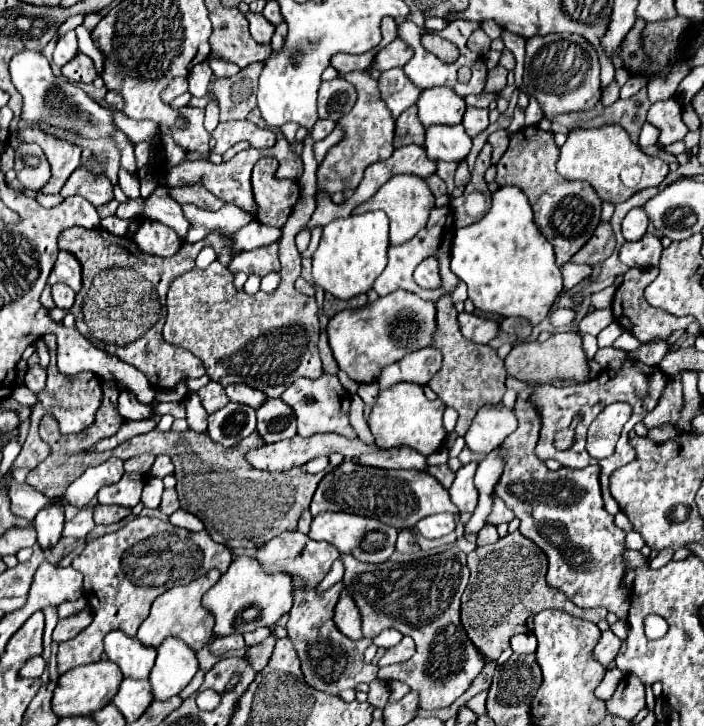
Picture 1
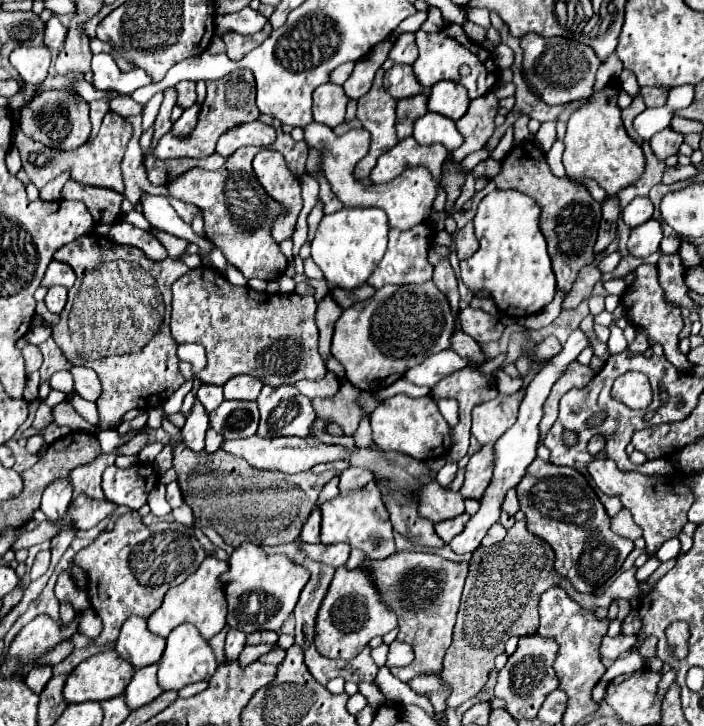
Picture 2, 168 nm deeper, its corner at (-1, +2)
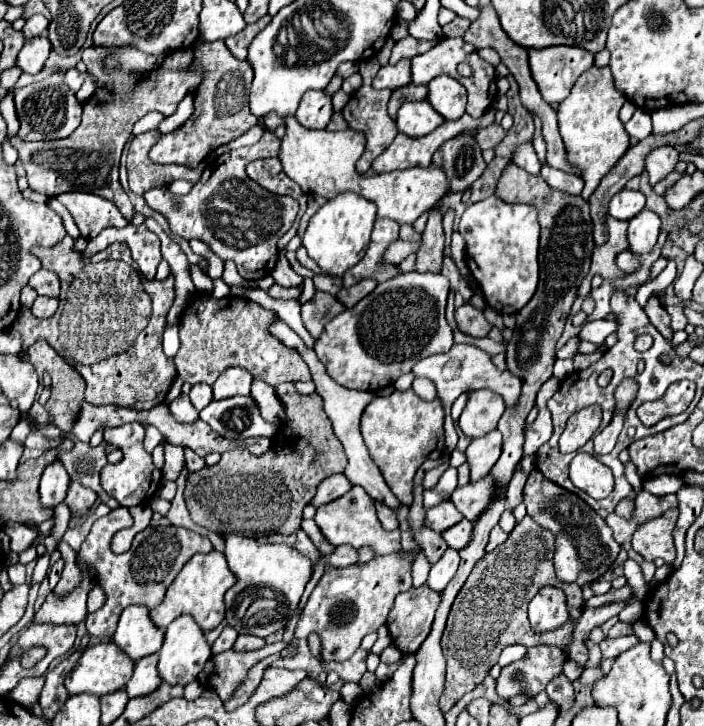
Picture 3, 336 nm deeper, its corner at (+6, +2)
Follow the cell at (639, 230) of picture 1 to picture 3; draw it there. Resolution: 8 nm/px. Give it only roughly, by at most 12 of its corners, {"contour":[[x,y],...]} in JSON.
{"contour":[[623,189],[609,203],[609,215],[629,221],[645,209],[641,191]]}

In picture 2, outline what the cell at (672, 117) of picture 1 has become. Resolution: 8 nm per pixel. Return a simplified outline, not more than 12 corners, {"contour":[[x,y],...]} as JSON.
{"contour":[[668,129],[650,139],[660,161],[678,155],[684,135]]}

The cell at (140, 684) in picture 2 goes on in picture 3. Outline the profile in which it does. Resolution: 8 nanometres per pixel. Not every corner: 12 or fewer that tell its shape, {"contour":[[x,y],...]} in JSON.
{"contour":[[159,655],[135,663],[125,687],[129,699],[149,695],[161,685]]}

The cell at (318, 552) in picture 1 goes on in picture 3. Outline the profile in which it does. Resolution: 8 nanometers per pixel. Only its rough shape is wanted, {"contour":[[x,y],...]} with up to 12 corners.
{"contour":[[349,545],[335,547],[329,555],[331,567],[357,563],[357,551]]}

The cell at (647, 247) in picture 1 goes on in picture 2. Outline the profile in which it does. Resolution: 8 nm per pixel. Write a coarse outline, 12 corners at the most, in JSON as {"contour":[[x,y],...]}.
{"contour":[[656,219],[632,229],[628,251],[648,257],[658,251],[662,225]]}

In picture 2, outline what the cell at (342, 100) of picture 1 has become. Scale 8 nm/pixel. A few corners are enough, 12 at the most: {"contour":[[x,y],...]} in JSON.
{"contour":[[334,83],[314,91],[314,121],[332,129],[344,121],[348,97]]}

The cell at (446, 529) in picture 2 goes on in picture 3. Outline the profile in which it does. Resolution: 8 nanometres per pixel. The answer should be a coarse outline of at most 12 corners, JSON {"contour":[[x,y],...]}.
{"contour":[[467,519],[449,527],[441,537],[453,549],[469,543],[473,523]]}

